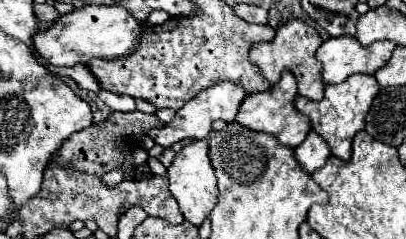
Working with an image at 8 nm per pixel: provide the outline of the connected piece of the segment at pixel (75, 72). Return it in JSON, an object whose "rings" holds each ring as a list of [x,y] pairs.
{"rings":[[[47,65],[47,69],[53,71],[55,75],[67,75],[71,79],[75,79],[77,85],[81,89],[85,89],[85,91],[97,93],[101,89],[97,79],[95,79],[95,75],[87,69],[87,65],[75,65],[75,67],[51,67],[51,65]]]}

